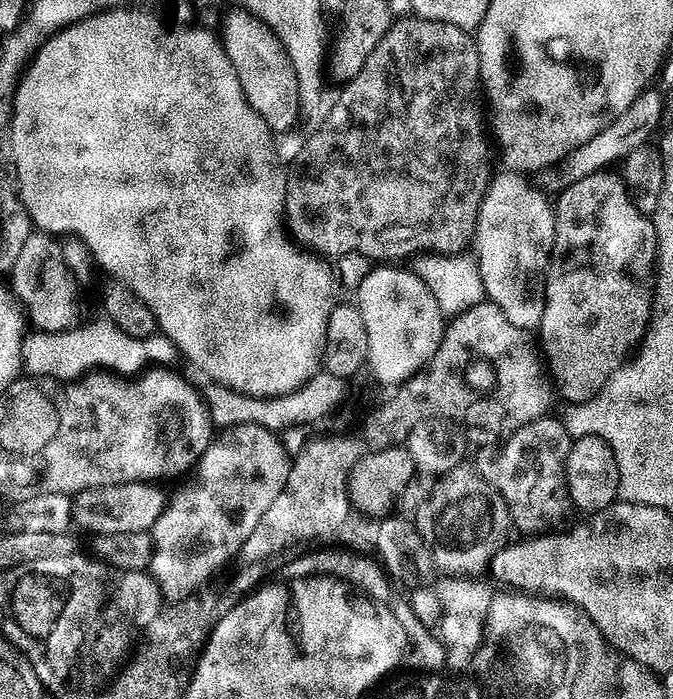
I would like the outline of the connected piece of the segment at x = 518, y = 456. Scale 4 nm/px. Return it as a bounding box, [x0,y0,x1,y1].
[478,415,573,537]

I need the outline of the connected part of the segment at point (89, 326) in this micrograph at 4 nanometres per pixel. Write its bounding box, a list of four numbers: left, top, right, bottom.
[23,316,145,382]

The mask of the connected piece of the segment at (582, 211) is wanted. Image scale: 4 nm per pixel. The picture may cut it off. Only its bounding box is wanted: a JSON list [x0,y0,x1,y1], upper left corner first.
[538,170,656,404]

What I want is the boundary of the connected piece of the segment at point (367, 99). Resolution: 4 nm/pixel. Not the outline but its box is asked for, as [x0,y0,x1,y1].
[284,14,494,262]

